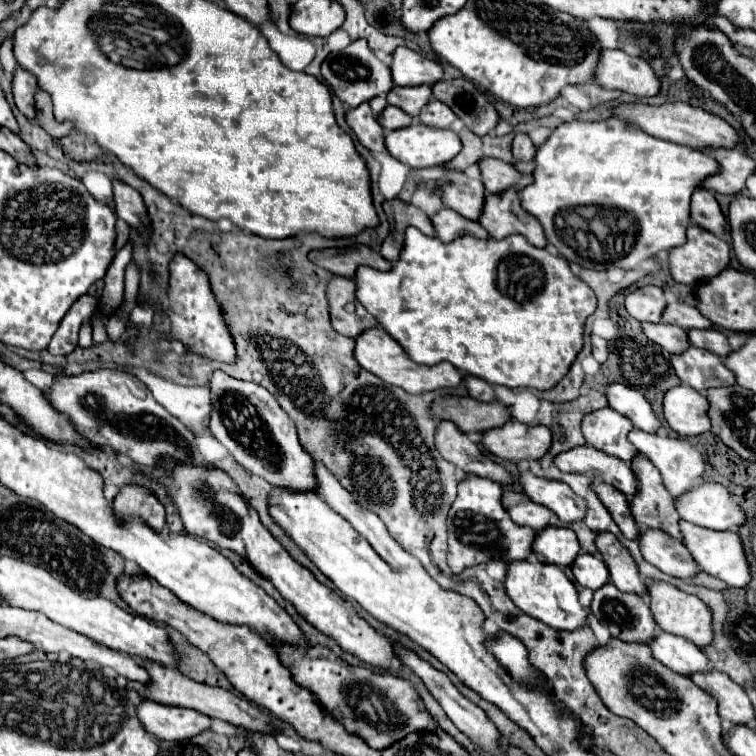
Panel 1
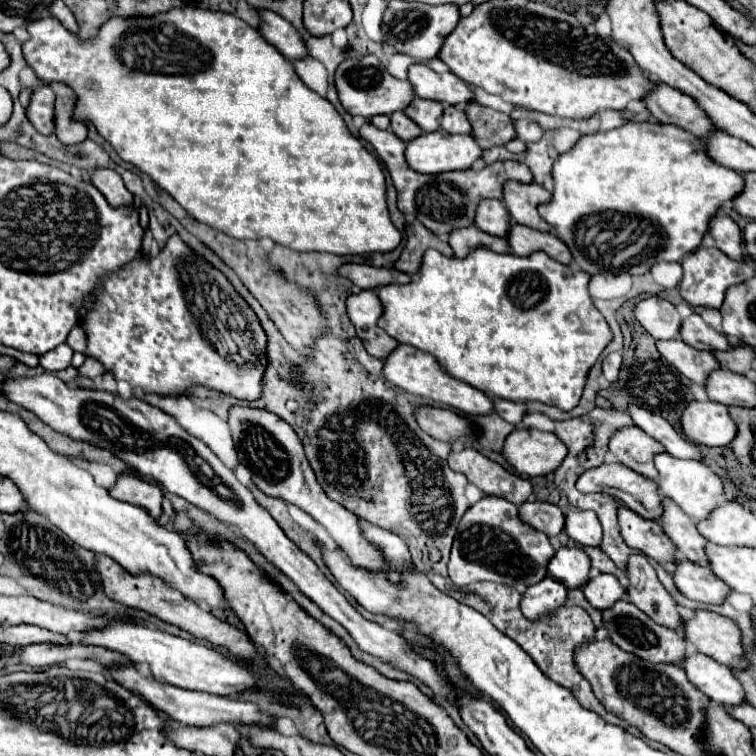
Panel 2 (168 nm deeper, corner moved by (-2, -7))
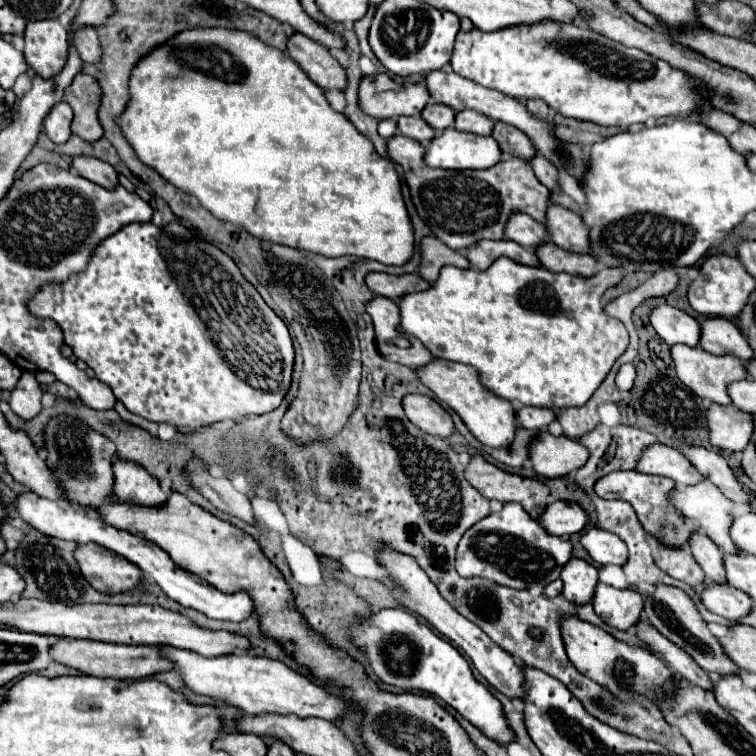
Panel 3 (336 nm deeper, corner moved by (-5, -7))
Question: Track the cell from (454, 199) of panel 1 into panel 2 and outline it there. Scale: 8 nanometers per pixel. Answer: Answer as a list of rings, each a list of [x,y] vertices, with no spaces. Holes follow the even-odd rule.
[[[481,199],[475,211],[475,227],[489,235],[505,237],[505,229],[509,229],[509,213],[503,209],[499,199]]]

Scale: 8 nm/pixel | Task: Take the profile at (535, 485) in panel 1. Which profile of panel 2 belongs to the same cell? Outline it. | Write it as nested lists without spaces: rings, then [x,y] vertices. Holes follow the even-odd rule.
[[[565,511],[565,533],[581,545],[601,543],[601,523],[593,511]]]

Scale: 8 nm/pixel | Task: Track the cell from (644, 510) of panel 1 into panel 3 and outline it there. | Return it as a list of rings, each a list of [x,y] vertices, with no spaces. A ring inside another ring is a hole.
[[[694,533],[690,539],[690,549],[694,559],[698,561],[698,565],[702,567],[702,571],[706,573],[706,577],[718,585],[726,583],[726,571],[724,571],[724,555],[722,551],[708,541],[706,535],[702,533]]]

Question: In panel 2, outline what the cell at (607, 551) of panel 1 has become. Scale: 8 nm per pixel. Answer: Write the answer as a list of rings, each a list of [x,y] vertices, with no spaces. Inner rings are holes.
[[[631,553],[627,559],[625,573],[629,579],[627,599],[633,605],[637,605],[659,625],[665,625],[669,629],[681,627],[681,617],[675,609],[675,601],[659,583],[655,569],[649,565],[645,555]]]

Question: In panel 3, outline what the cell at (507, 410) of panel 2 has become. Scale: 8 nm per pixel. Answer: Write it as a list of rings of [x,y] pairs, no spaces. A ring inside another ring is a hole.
[[[520,407],[518,409],[518,425],[524,429],[546,431],[552,421],[556,421],[556,411],[552,409],[536,409],[536,407]]]

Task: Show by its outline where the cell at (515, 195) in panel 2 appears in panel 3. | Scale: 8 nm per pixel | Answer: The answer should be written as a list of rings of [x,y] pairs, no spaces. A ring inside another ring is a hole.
[[[550,205],[546,213],[546,229],[548,239],[558,247],[572,253],[590,253],[590,231],[578,213],[560,205]]]

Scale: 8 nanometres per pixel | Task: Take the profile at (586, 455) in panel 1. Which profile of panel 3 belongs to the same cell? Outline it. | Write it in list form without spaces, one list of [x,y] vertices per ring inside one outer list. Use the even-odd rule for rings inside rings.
[[[614,471],[614,473],[608,473],[606,477],[602,477],[596,483],[596,493],[602,499],[628,501],[634,507],[634,511],[638,513],[638,521],[644,527],[644,531],[650,533],[660,545],[680,549],[690,541],[692,533],[700,531],[700,527],[694,521],[690,521],[688,517],[684,517],[670,503],[672,489],[676,489],[676,483],[672,479],[658,477],[658,475],[644,475],[644,473],[638,473],[638,471]]]

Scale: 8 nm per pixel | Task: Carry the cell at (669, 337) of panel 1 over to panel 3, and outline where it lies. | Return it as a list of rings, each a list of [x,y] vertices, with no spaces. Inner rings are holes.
[[[674,345],[672,347],[672,359],[676,363],[676,375],[678,379],[688,387],[692,389],[698,397],[702,399],[710,399],[712,403],[718,403],[718,405],[728,405],[730,403],[730,395],[728,395],[728,385],[734,383],[734,381],[742,381],[742,379],[748,379],[748,371],[746,371],[746,365],[732,357],[732,355],[712,355],[700,347],[692,349],[688,345]]]

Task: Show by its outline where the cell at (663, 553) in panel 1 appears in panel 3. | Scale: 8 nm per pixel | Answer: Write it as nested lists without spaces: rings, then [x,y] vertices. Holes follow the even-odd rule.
[[[708,583],[706,589],[702,589],[700,597],[702,597],[702,603],[712,613],[722,615],[732,623],[738,623],[742,617],[746,617],[754,605],[754,601],[746,593],[740,593],[738,589],[732,589],[730,585]]]

